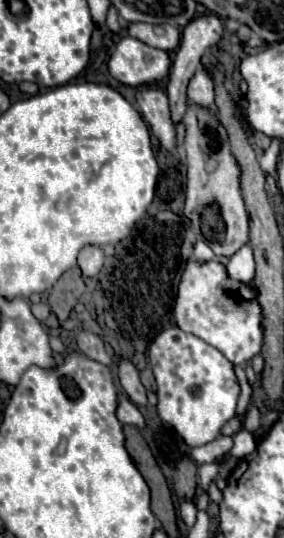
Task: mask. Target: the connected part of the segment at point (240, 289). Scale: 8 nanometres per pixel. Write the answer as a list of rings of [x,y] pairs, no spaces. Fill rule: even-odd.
[[[218,258],[188,260],[182,280],[178,284],[174,318],[180,330],[190,332],[202,338],[204,342],[212,344],[236,366],[248,368],[252,364],[252,358],[262,354],[264,314],[260,310],[258,294],[250,284],[230,278],[226,272],[226,266]]]

